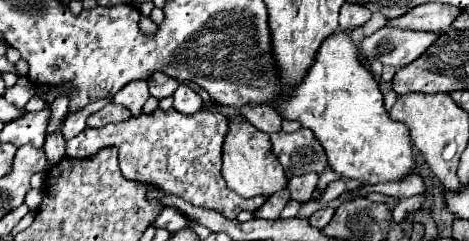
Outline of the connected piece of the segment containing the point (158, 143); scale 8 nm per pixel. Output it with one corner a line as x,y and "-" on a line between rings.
155,109
153,113
139,113
125,123
113,123
97,129
87,127
67,141
67,155
77,159
91,157
103,145
115,145
119,149
119,167
123,177
153,181
169,195
175,195
195,207
215,209
227,219
235,219
241,211
255,211
265,201
261,201
261,197
237,197
237,193
225,185
221,170
227,127
229,123
221,117
221,113
197,111
193,115
181,115
175,109

